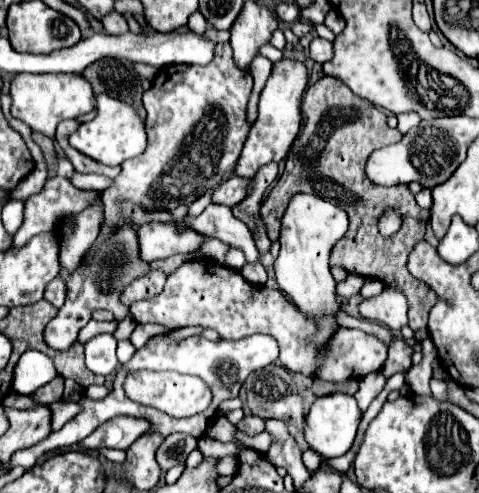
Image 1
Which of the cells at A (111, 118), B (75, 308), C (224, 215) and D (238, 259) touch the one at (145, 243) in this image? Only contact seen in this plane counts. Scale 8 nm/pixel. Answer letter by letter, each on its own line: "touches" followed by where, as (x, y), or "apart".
A: apart
B: touches (159, 259)
C: touches (195, 230)
D: apart

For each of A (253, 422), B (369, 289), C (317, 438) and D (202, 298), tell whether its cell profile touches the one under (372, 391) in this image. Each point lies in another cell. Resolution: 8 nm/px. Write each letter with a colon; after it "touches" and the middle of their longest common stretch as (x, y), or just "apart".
A: apart
B: apart
C: touches (357, 404)
D: touches (368, 373)

